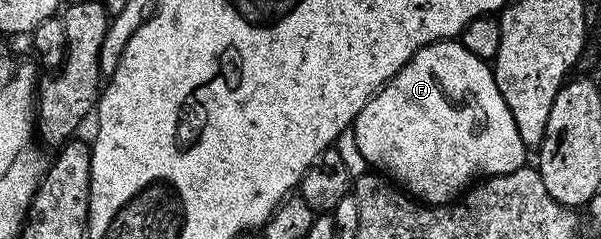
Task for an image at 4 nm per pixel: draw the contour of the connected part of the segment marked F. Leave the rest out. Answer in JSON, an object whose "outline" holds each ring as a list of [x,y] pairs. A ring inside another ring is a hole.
{"outline":[[[459,40],[434,42],[420,48],[405,64],[405,68],[398,70],[371,97],[369,104],[365,104],[365,108],[361,108],[361,112],[355,117],[353,129],[356,134],[357,147],[360,148],[361,155],[367,161],[368,167],[374,168],[386,175],[388,179],[394,180],[408,195],[432,206],[450,204],[456,201],[476,180],[496,174],[508,174],[521,168],[528,161],[529,148],[523,143],[521,136],[517,136],[517,124],[513,124],[513,112],[509,112],[509,104],[505,104],[505,100],[501,100],[501,92],[495,83],[492,67],[484,59],[473,56],[473,52],[466,50],[462,41]]]}

